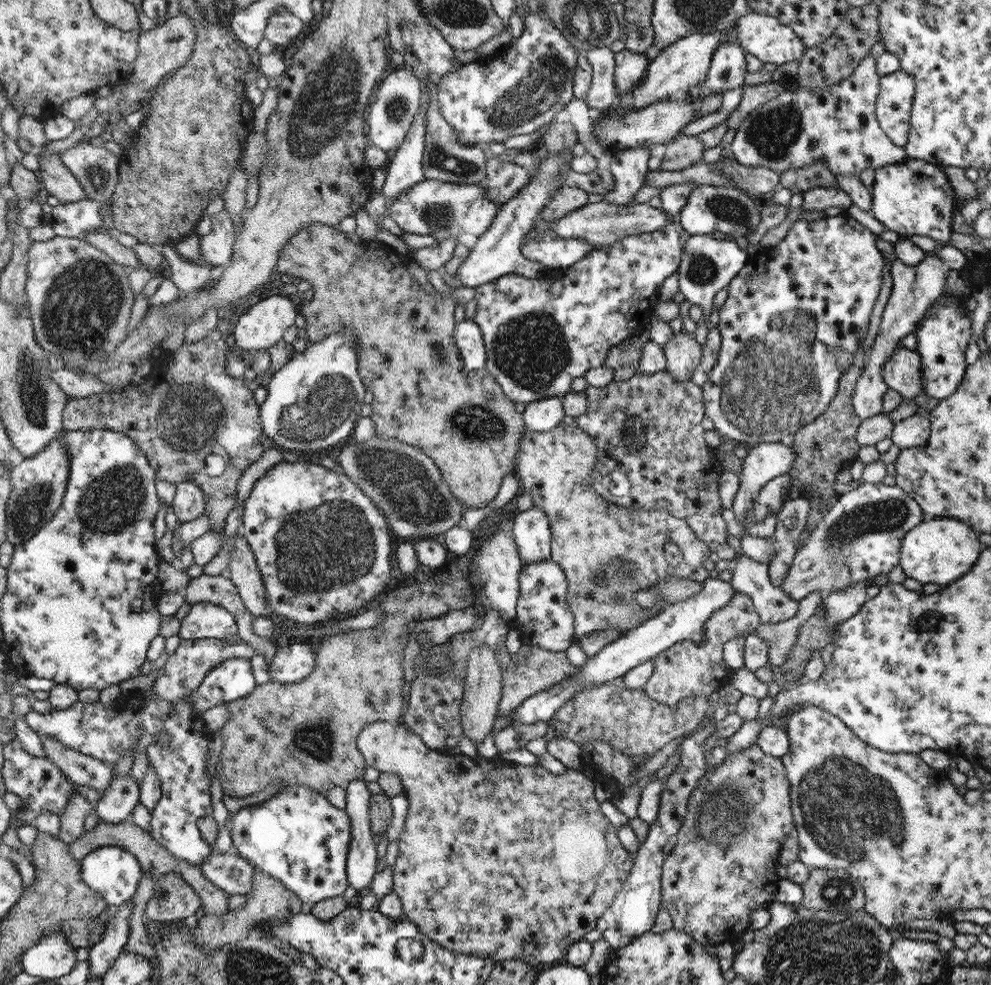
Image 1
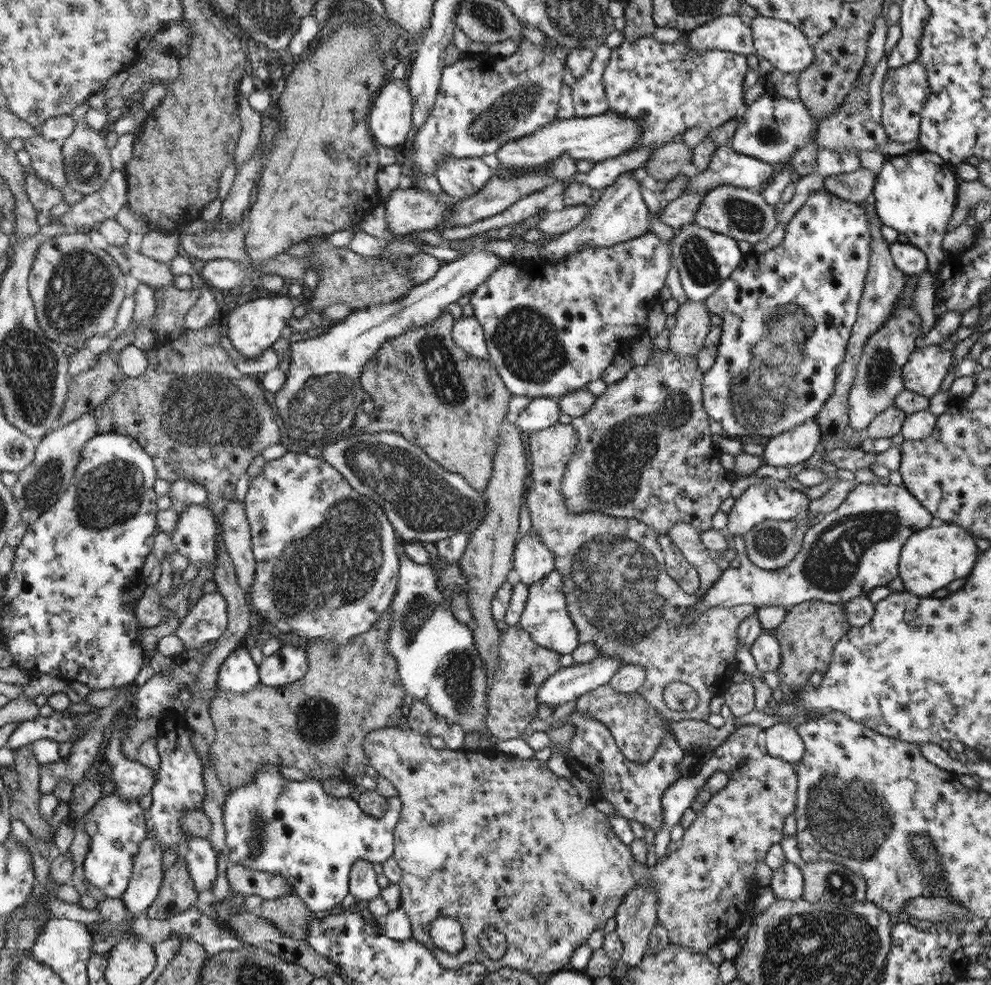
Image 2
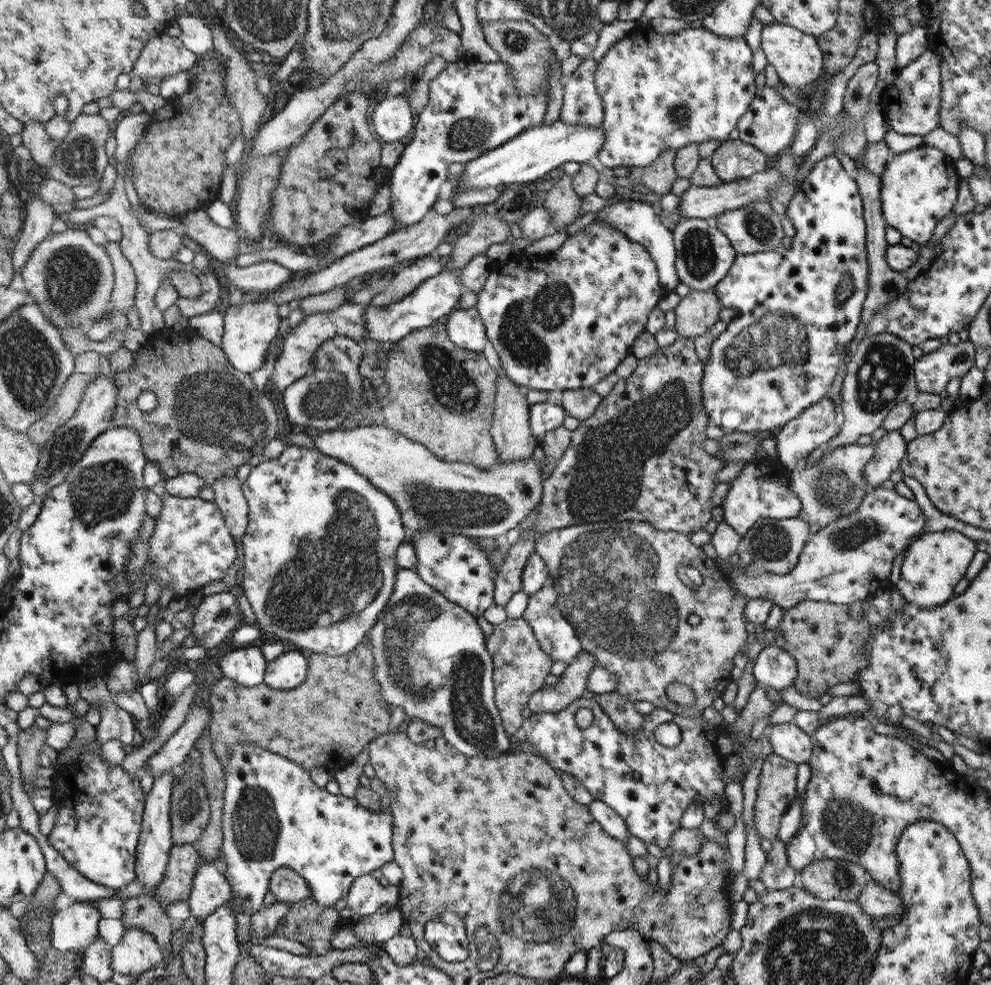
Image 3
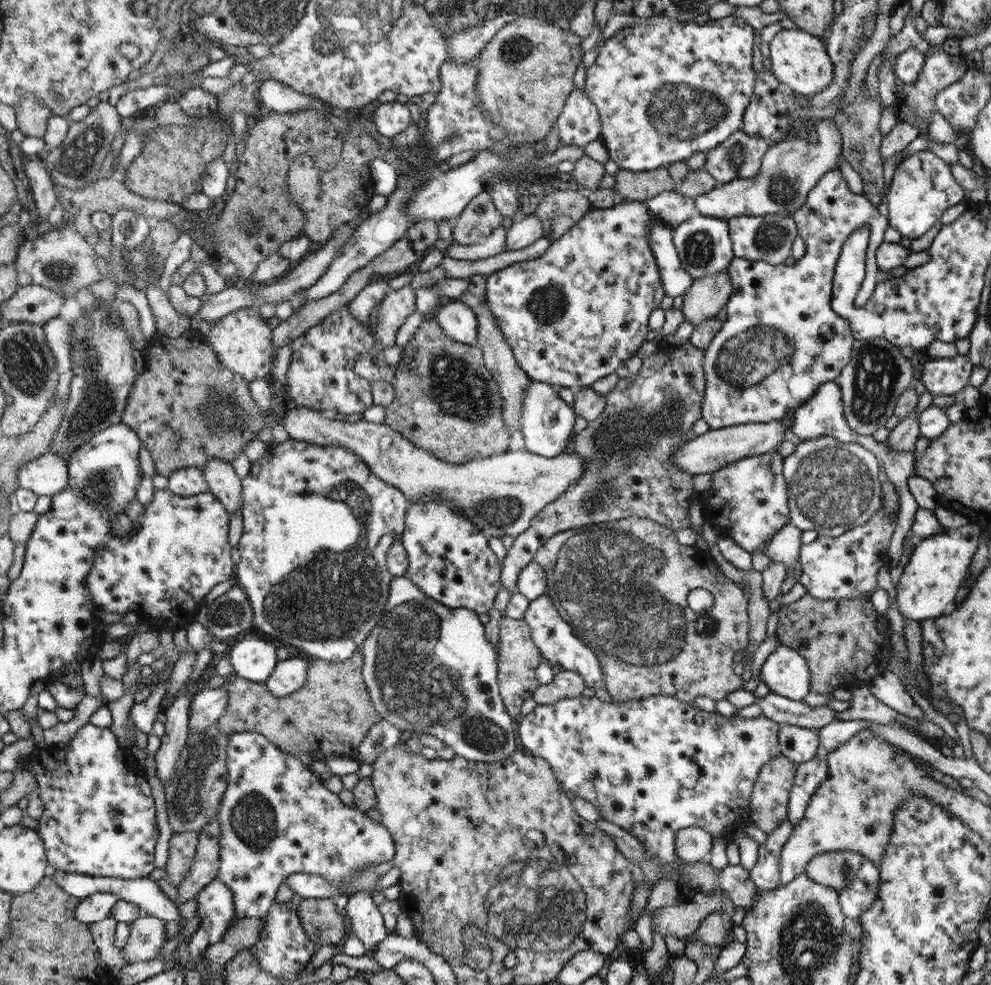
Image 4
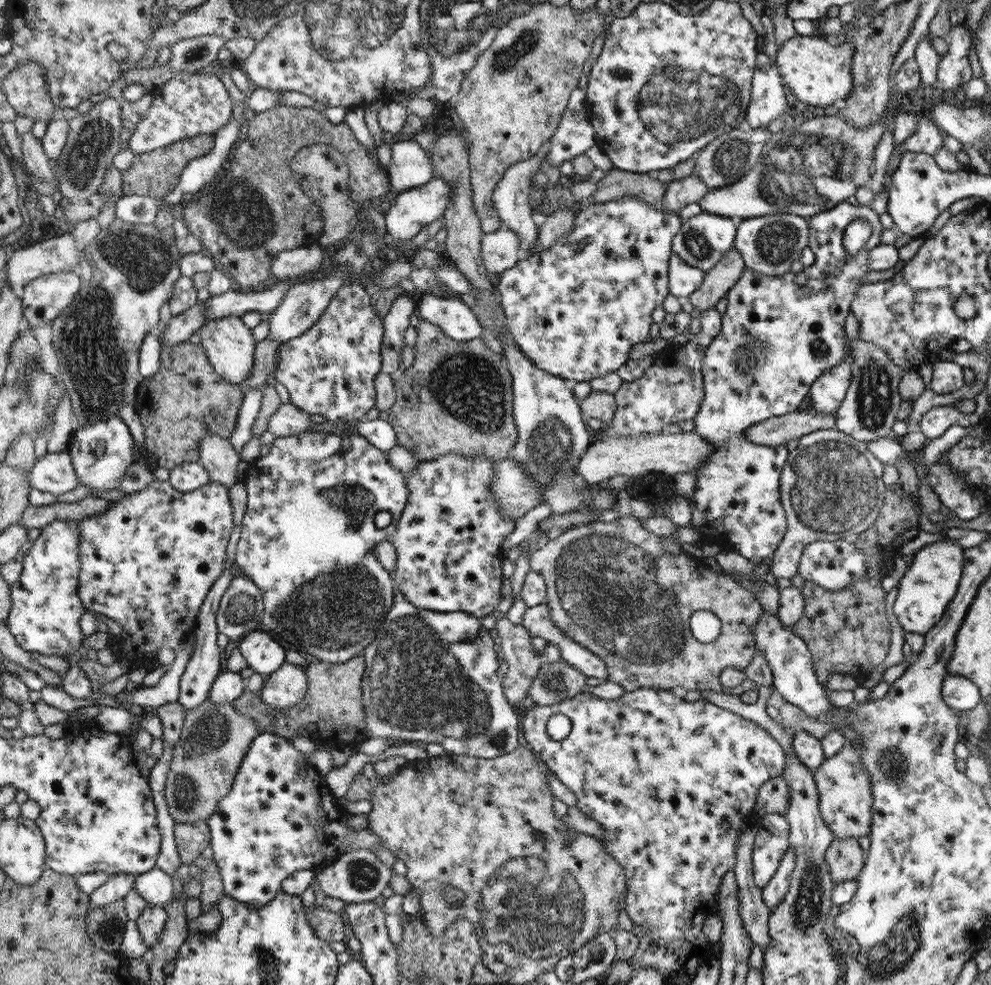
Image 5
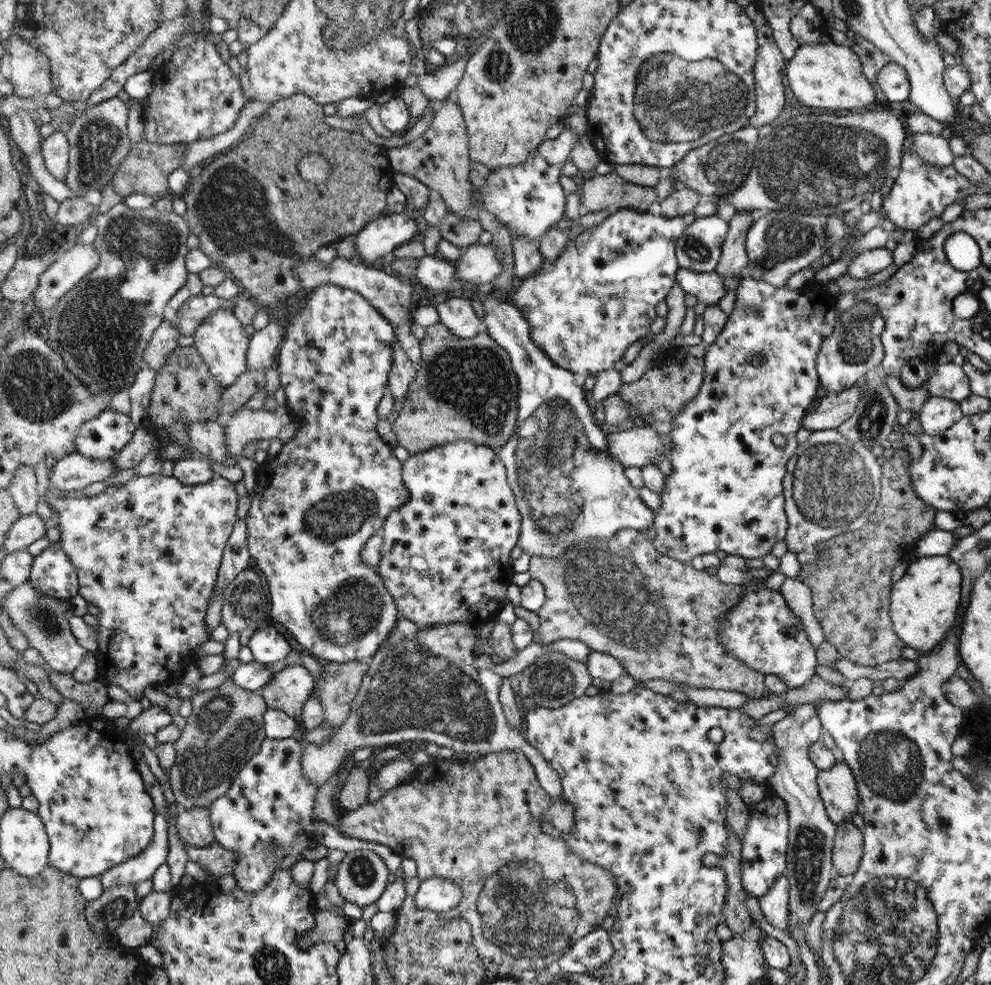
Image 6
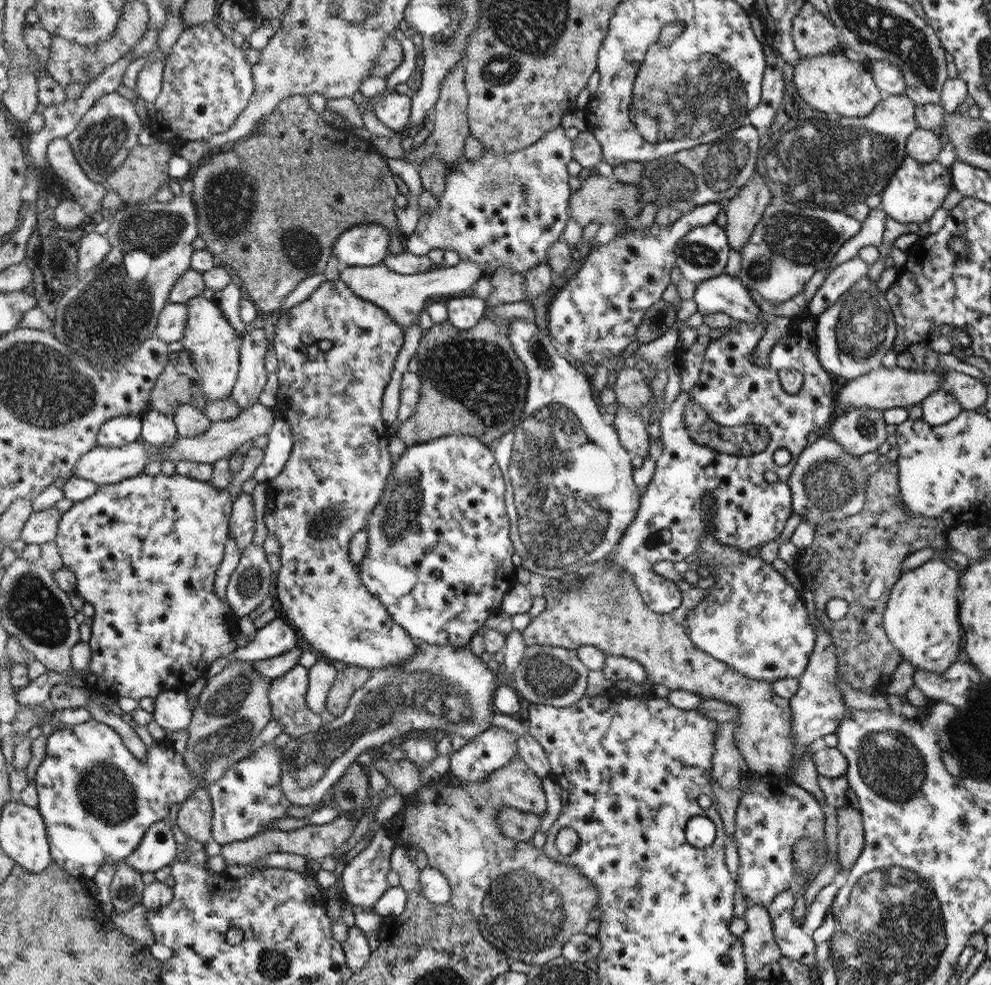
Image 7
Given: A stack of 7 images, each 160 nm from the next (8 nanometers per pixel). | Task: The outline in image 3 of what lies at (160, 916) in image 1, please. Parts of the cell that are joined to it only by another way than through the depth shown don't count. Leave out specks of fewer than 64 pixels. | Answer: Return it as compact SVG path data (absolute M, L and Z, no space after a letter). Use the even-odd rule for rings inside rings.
M194 844L173 845L162 882L157 886L154 896L163 910L172 903L190 898L199 857Z

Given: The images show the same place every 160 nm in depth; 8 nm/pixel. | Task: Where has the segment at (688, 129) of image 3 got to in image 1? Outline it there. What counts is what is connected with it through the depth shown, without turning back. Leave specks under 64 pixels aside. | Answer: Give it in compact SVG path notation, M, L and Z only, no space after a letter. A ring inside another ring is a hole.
M726 41L715 48L706 79L688 92L690 101L699 110L706 96L714 92L724 94L728 90L743 88L744 76L746 76L746 60L742 48L738 46L738 42ZM625 48L615 53L615 85L617 97L622 98L624 94L636 90L638 84L642 84L649 62L644 52L632 52Z

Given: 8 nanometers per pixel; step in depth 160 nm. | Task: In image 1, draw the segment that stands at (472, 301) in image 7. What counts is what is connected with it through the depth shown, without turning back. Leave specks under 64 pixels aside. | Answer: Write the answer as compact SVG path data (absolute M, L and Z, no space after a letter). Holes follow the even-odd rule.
M465 319L456 324L455 341L462 354L466 368L482 370L487 364L487 347L482 329L476 321Z

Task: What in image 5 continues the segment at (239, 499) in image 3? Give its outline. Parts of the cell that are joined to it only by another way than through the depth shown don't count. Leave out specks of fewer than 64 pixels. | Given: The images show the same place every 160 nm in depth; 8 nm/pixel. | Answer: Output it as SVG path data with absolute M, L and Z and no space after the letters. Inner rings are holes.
M216 434L204 437L199 448L199 464L213 482L230 489L236 482L236 469L241 461L230 440Z

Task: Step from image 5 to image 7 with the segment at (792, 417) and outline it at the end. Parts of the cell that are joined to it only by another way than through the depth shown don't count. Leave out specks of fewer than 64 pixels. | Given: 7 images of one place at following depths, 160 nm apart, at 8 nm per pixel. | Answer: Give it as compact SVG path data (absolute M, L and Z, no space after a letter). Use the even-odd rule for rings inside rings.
M899 365L893 368L881 366L841 386L841 389L838 391L838 398L836 398L836 408L842 410L848 416L853 409L885 410L888 408L898 408L898 406L912 407L921 403L933 392L940 390L939 386L942 381L943 369L940 369L939 373L924 373L908 370Z

